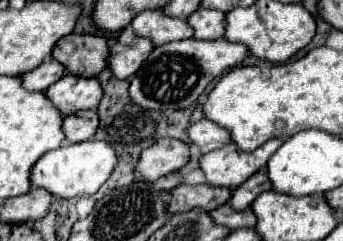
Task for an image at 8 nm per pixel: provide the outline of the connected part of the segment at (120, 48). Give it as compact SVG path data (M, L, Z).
M134 37L134 41L128 47L116 43L110 47L110 55L106 59L108 69L112 69L114 77L128 79L140 69L140 65L146 61L152 49L154 49L152 41L144 37Z

